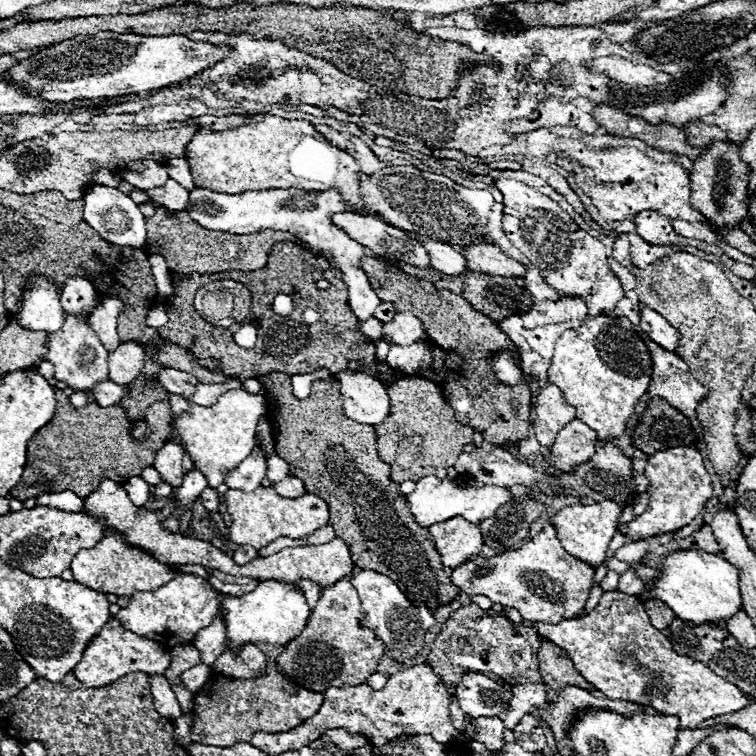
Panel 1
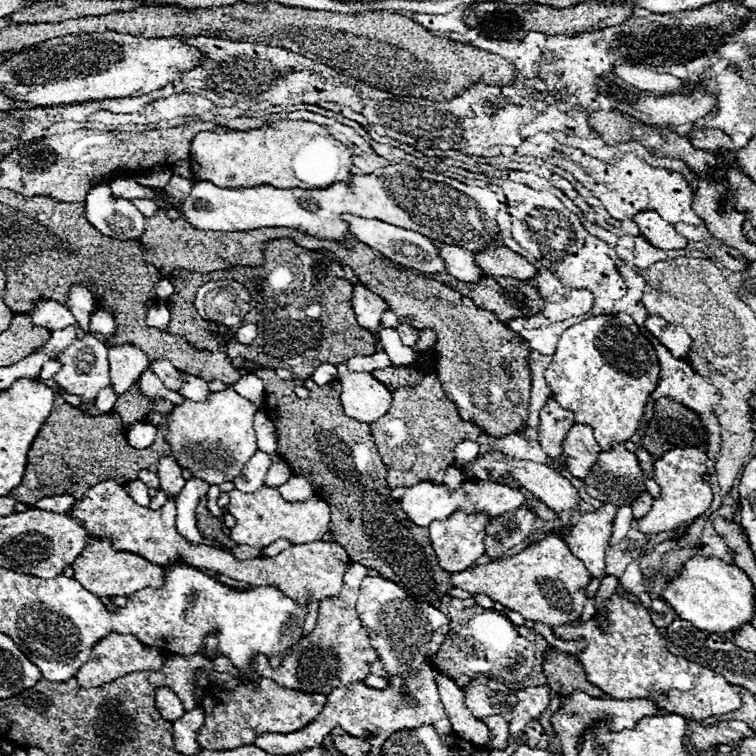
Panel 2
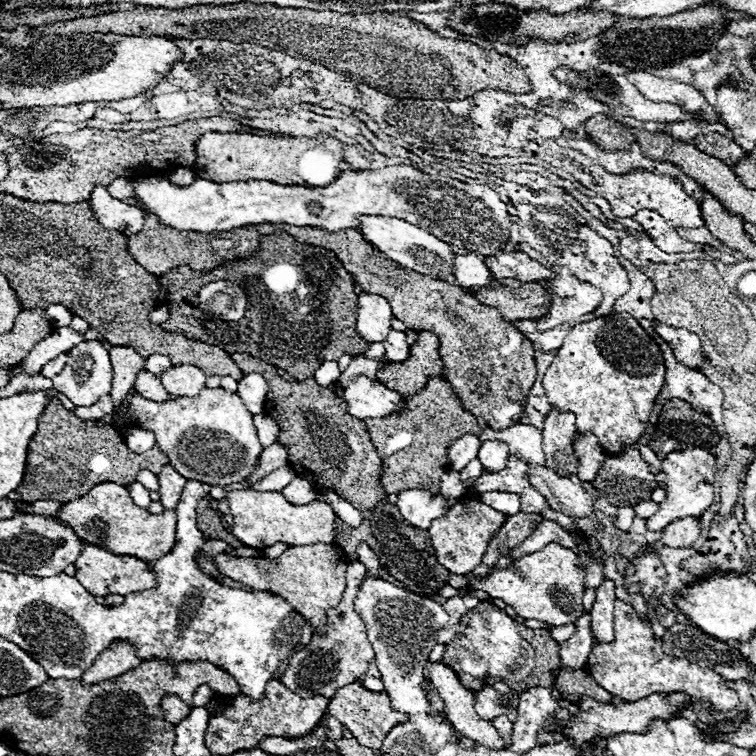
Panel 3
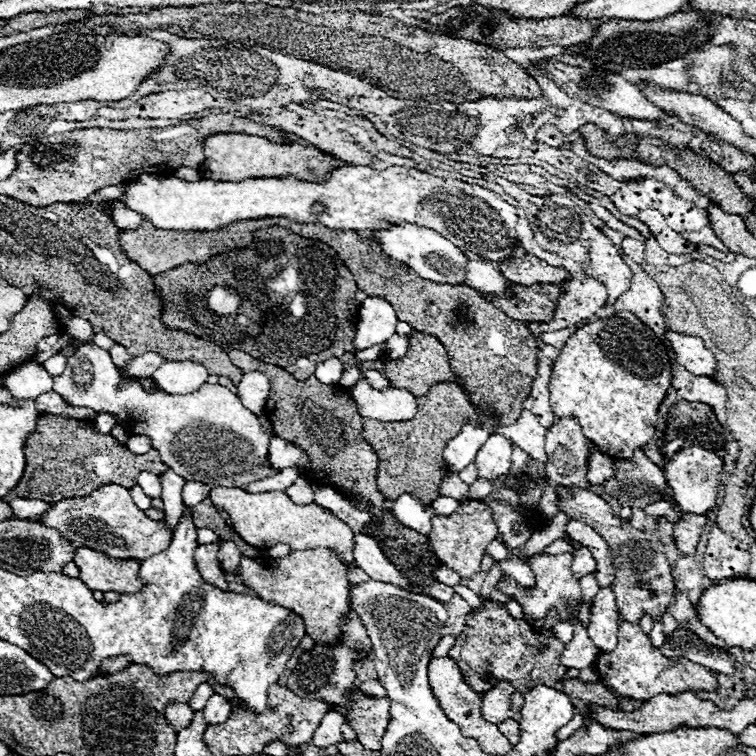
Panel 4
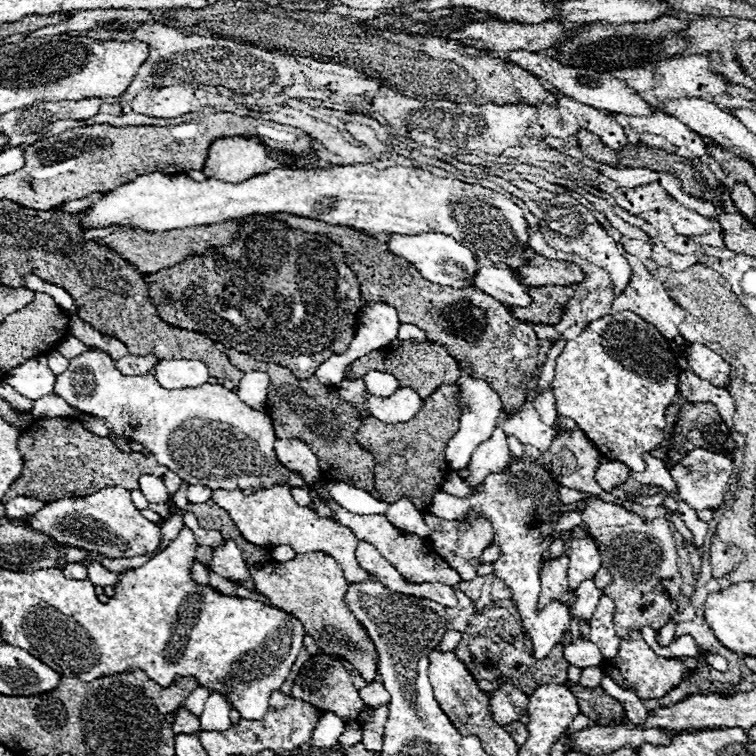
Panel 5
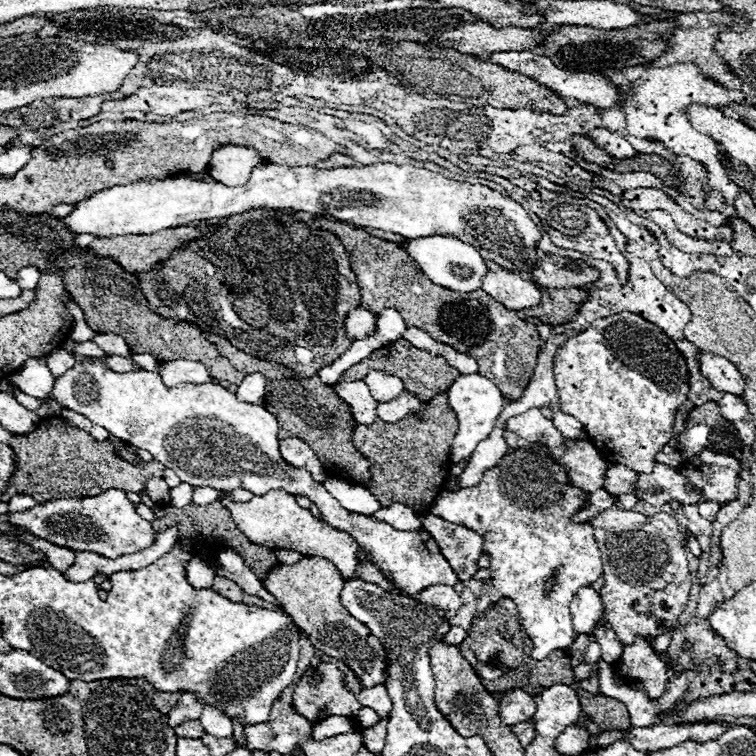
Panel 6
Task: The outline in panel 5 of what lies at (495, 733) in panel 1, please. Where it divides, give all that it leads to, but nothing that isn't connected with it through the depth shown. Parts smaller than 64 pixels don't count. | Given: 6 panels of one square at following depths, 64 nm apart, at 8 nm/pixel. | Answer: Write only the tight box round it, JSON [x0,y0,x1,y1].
[504,722,528,744]

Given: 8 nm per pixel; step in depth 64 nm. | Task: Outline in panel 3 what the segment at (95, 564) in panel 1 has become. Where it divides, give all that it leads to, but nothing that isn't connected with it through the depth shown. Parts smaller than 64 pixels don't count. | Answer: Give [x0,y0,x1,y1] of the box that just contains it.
[76,544,158,596]

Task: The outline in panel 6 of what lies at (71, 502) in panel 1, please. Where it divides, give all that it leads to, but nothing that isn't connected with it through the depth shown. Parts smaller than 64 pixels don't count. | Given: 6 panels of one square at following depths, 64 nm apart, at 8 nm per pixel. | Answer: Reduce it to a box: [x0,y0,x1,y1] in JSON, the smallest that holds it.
[8,494,38,514]

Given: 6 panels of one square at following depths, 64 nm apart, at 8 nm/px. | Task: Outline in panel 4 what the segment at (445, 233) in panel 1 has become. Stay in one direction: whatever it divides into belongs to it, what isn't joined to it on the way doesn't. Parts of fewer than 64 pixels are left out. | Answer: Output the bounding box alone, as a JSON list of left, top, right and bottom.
[120,166,518,352]

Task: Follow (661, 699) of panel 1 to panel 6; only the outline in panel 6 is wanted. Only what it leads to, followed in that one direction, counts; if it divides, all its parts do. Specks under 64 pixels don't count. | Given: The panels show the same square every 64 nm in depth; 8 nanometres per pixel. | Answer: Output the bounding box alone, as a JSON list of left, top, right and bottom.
[612,636,676,698]

